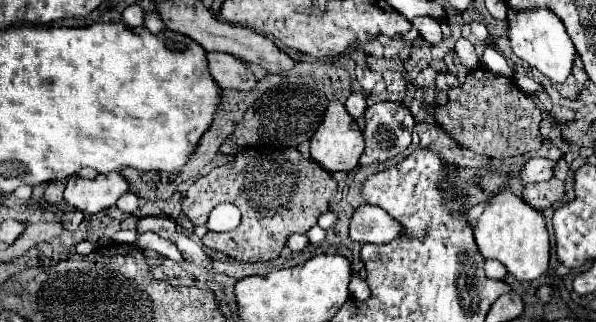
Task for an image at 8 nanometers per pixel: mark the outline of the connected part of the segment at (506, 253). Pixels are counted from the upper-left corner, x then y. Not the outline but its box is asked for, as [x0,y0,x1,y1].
[469,190,549,282]

